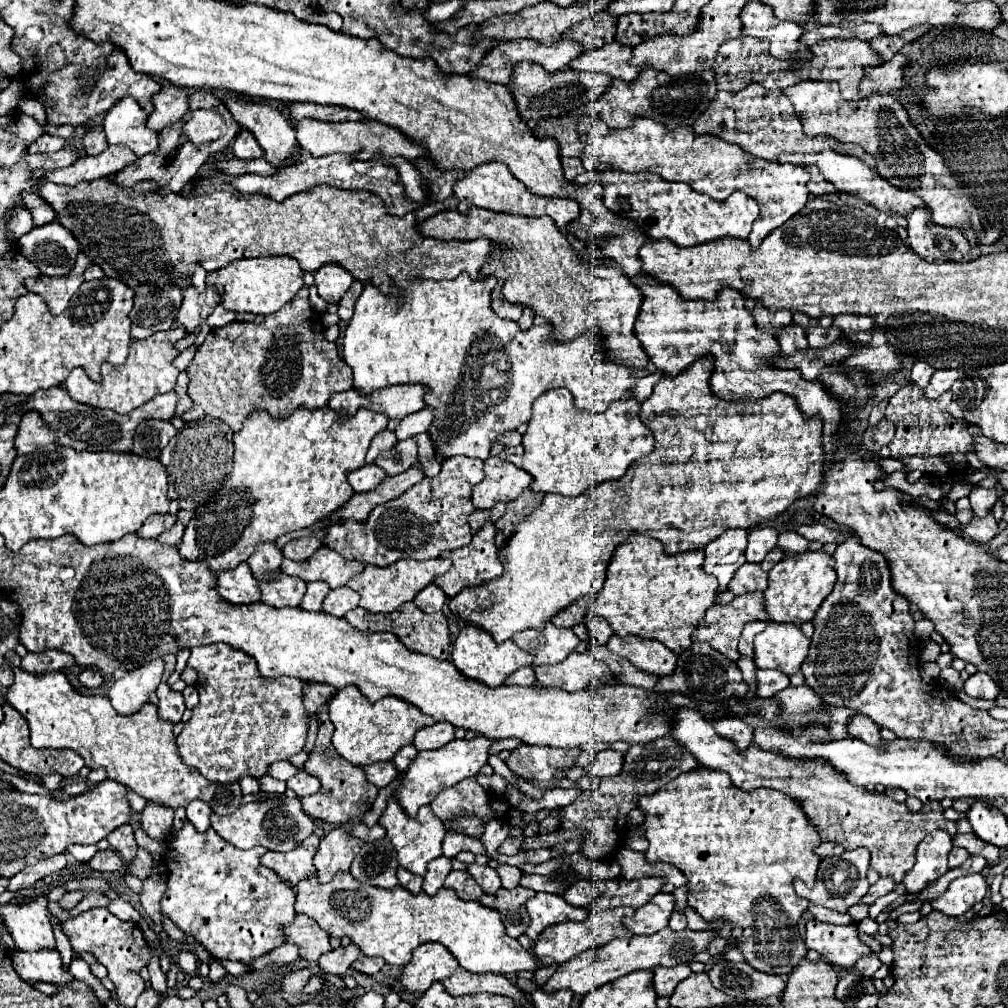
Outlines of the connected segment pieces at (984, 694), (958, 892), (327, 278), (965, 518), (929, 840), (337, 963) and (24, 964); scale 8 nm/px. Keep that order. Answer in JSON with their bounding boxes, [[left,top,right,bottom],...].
[[964,672,1000,700],[930,874,988,916],[314,264,354,304],[956,498,972,524],[904,832,952,894],[318,944,360,976],[12,952,74,986]]

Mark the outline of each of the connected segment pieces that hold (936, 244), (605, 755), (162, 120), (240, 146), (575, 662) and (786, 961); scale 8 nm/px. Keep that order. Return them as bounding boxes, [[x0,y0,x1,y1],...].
[[908,208,970,262],[588,750,624,778],[148,86,188,130],[232,128,264,160],[534,650,614,692],[638,768,820,976]]

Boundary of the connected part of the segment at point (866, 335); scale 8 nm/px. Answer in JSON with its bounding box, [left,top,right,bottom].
[834,314,876,344]

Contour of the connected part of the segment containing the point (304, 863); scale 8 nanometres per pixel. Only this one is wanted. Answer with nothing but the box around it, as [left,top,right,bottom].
[262,836,318,886]

